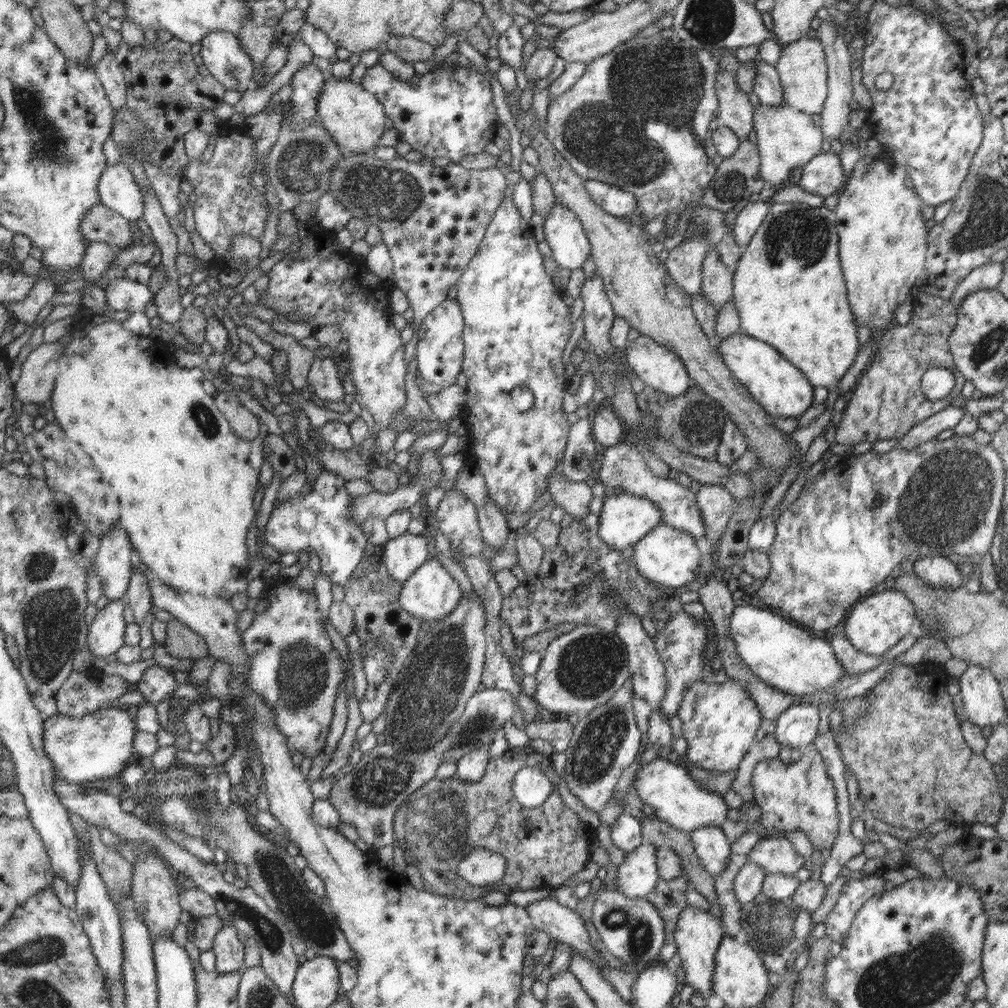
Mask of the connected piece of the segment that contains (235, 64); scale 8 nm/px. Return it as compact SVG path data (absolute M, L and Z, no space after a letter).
M209 32L200 41L199 61L219 80L225 90L244 93L254 87L251 59L231 32Z

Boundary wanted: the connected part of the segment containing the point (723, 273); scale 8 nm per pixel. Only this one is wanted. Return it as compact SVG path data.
M710 249L701 268L701 292L717 309L733 299L733 271L719 257L717 249Z

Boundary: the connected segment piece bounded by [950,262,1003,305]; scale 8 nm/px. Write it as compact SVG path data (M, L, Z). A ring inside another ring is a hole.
M990 262L974 268L968 276L965 276L954 289L951 296L951 303L961 304L969 295L979 290L995 289L1003 275L1003 262Z

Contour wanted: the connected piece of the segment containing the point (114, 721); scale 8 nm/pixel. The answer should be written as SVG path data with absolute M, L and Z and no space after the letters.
M102 708L83 716L70 718L56 714L45 717L43 722L43 747L46 756L53 762L56 779L84 783L99 778L118 778L121 770L137 759L134 735L138 730L135 720L123 708Z

